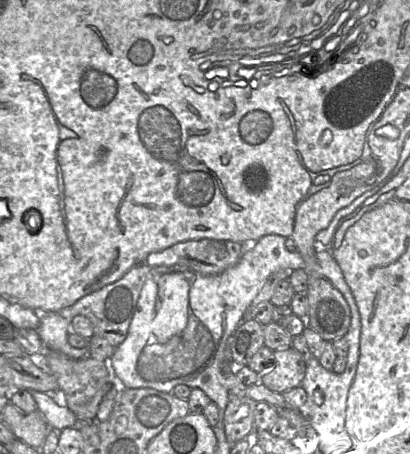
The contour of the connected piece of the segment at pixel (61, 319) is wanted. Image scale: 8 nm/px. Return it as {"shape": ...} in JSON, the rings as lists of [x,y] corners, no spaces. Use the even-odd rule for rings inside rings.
{"shape":[[[59,312],[41,313],[40,324],[36,331],[50,350],[60,352],[75,360],[90,357],[89,347],[78,349],[69,344],[70,322],[71,319],[67,319]]]}

